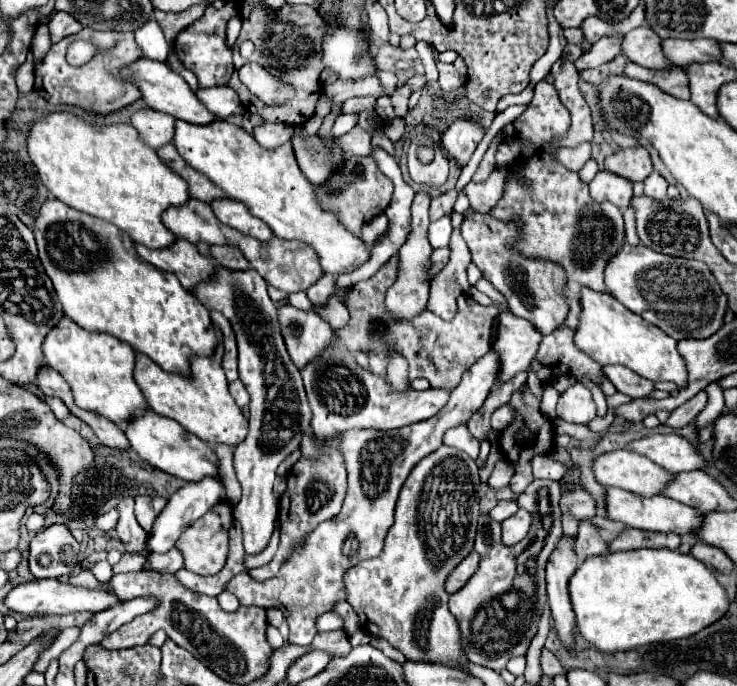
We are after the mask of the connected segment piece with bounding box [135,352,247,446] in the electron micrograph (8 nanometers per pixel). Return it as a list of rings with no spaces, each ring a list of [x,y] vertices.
[[[135,352],[135,356],[135,380],[151,410],[177,420],[185,430],[211,444],[223,442],[235,446],[247,436],[247,420],[227,390],[225,372],[219,362],[203,356],[193,356],[189,376],[181,376],[161,370],[157,364],[153,364],[153,360],[149,360],[149,356],[141,356],[141,352]]]

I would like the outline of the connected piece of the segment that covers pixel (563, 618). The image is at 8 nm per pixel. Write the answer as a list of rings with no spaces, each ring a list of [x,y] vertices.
[[[561,536],[557,548],[551,552],[547,560],[547,596],[555,620],[555,630],[567,648],[573,646],[575,628],[567,582],[577,570],[577,566],[579,560],[575,554],[575,536]]]

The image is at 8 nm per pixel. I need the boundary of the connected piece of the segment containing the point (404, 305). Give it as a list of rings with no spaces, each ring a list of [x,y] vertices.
[[[425,192],[415,194],[413,206],[411,206],[411,232],[405,240],[405,244],[399,248],[399,276],[397,282],[387,290],[385,304],[387,308],[399,316],[399,318],[413,318],[427,306],[429,298],[429,252],[433,252],[433,246],[427,240],[427,230],[429,230],[429,196]]]

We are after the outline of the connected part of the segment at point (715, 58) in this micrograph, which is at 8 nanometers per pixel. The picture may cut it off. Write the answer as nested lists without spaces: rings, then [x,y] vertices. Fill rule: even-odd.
[[[667,38],[661,42],[663,54],[671,64],[687,66],[691,62],[719,62],[719,42],[717,40],[679,40]]]

